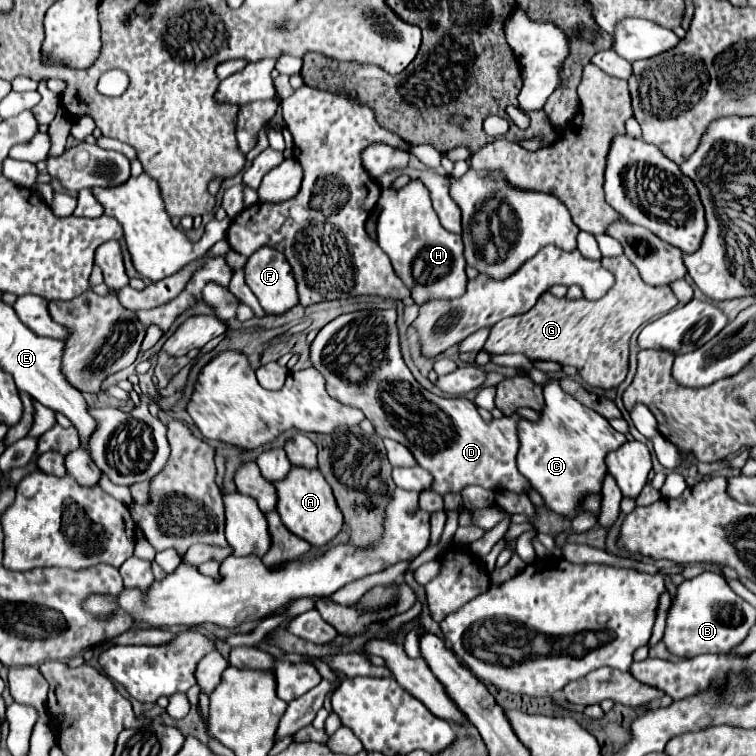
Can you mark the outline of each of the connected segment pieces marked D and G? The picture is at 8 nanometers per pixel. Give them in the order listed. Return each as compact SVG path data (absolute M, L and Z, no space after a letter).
M375 309L375 311L355 311L345 313L327 323L311 345L311 363L317 371L323 373L327 393L331 397L343 401L345 405L355 405L363 411L363 415L373 423L375 433L379 437L389 437L401 445L405 445L415 461L433 475L431 491L439 495L447 493L461 493L469 485L479 485L489 491L513 491L513 493L527 493L531 489L529 481L517 469L517 425L521 419L539 421L539 413L531 409L517 409L513 415L503 419L491 419L485 423L479 415L475 405L467 397L439 397L421 387L407 365L401 359L399 351L399 335L395 325L397 313L395 309Z
M625 255L605 257L605 263L615 275L615 285L605 297L599 301L569 301L543 293L527 313L495 323L485 349L489 353L523 353L529 359L551 359L563 367L573 365L591 387L619 387L629 371L629 339L633 331L645 321L669 313L679 301L669 285L653 287L643 283Z

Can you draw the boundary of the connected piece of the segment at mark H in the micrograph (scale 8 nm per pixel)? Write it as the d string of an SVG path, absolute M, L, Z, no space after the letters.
M411 179L401 189L383 189L379 197L381 215L377 223L379 247L389 255L395 273L411 289L411 297L419 303L433 297L455 299L467 291L467 273L463 259L463 241L455 233L441 227L431 205L431 193L421 179Z

